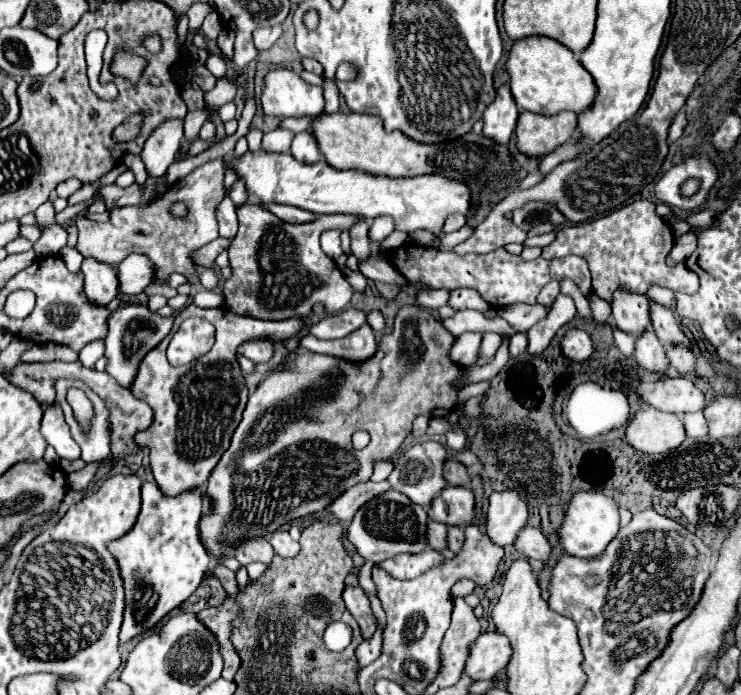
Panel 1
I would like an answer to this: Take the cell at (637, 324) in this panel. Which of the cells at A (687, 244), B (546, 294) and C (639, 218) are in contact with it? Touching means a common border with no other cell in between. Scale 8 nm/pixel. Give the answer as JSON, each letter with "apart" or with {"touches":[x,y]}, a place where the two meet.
{"A":"apart","B":"apart","C":{"touches":[628,291]}}

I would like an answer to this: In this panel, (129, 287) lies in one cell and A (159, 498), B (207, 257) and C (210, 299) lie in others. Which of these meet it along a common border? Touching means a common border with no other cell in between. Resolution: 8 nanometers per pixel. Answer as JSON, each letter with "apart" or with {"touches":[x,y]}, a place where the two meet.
{"A":"apart","B":"apart","C":"apart"}

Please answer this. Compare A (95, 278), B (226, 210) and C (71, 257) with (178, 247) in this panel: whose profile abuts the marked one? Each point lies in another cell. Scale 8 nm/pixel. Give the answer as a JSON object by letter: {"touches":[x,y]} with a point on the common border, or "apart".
{"A":{"touches":[101,262]},"B":{"touches":[216,215]},"C":{"touches":[80,252]}}

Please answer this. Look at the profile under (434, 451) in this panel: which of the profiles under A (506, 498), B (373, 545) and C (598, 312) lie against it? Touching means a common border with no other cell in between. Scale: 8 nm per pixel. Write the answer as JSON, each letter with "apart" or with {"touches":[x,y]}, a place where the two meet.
{"A":"apart","B":{"touches":[410,498]},"C":"apart"}

